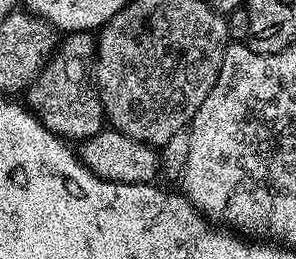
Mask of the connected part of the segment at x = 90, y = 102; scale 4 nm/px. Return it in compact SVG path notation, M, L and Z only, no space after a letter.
M78 30L69 33L67 38L68 42L59 43L47 66L32 81L32 85L27 87L26 105L47 130L60 138L79 144L86 138L94 137L99 130L105 129L106 119L99 93L90 89L90 63L94 58L93 35L87 30Z

